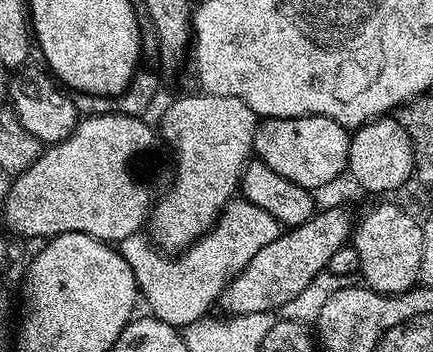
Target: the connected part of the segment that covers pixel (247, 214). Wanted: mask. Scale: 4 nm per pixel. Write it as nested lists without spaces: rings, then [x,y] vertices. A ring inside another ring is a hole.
[[[234,198],[204,236],[197,237],[188,248],[169,254],[173,256],[164,256],[161,253],[164,251],[154,246],[145,234],[123,238],[119,241],[119,251],[135,274],[140,299],[149,303],[151,315],[175,329],[184,330],[220,301],[230,280],[244,270],[247,262],[251,262],[267,242],[275,242],[278,234],[278,222],[267,210],[259,210],[259,206],[244,198]]]

